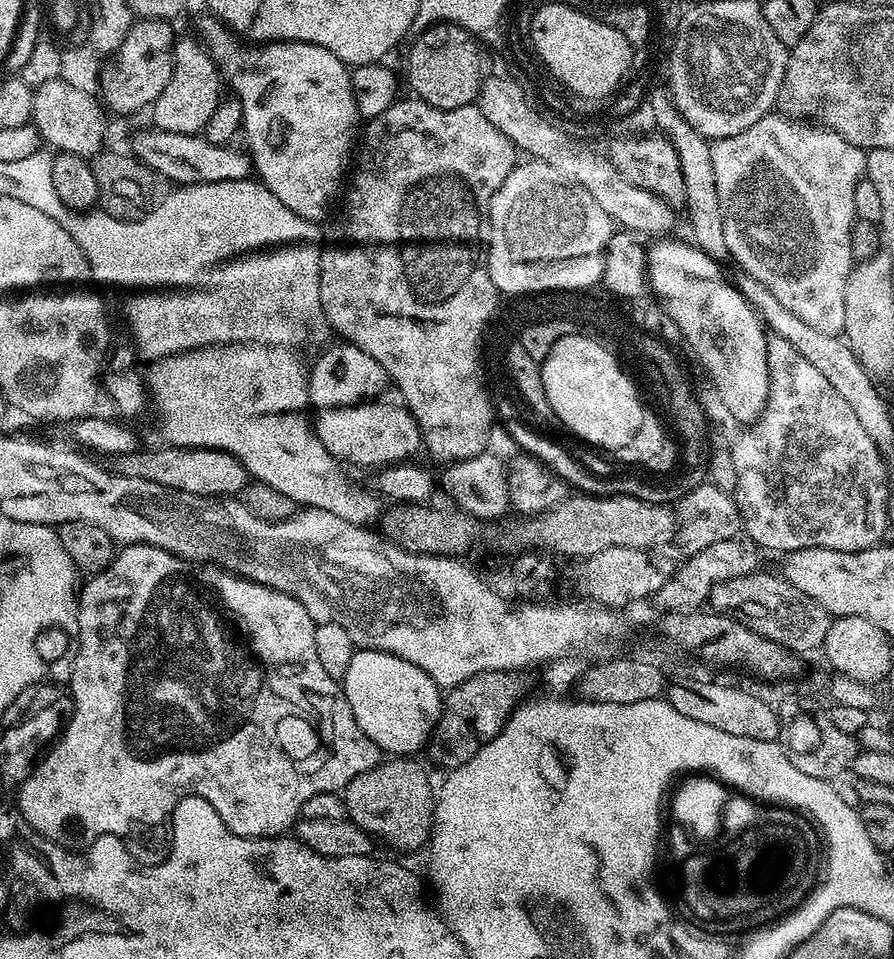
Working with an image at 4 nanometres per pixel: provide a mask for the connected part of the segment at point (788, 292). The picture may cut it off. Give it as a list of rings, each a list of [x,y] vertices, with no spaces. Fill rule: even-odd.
[[[779,114],[764,116],[754,126],[750,126],[742,134],[734,134],[725,140],[718,140],[712,144],[712,157],[714,158],[714,178],[718,182],[718,198],[722,202],[722,218],[724,219],[724,233],[728,255],[741,269],[743,275],[754,278],[794,314],[806,322],[806,326],[814,326],[814,330],[822,330],[831,336],[840,336],[846,322],[846,286],[854,267],[854,253],[852,251],[852,225],[857,223],[854,206],[854,190],[856,183],[862,179],[866,172],[865,149],[846,142],[838,134],[819,126],[809,126],[804,122],[797,122]]]

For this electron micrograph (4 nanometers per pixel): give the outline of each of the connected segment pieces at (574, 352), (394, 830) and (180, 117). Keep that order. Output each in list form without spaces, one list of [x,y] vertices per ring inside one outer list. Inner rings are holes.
[[[568,336],[555,342],[549,356],[540,364],[547,407],[557,412],[562,424],[573,424],[573,437],[584,432],[583,443],[596,444],[600,450],[607,444],[624,444],[636,432],[636,424],[640,424],[642,396],[636,393],[618,360],[615,355],[605,354],[590,338]]]
[[[388,758],[378,766],[358,774],[343,790],[347,819],[377,841],[385,840],[400,852],[412,852],[429,843],[437,797],[432,796],[432,780],[416,758]]]
[[[177,39],[172,77],[170,82],[166,82],[166,90],[162,90],[162,94],[154,105],[154,111],[156,111],[155,127],[164,128],[167,132],[199,133],[210,122],[211,115],[214,114],[215,108],[222,101],[222,94],[220,94],[222,77],[216,71],[216,64],[210,59],[208,51],[199,39],[191,39]]]

